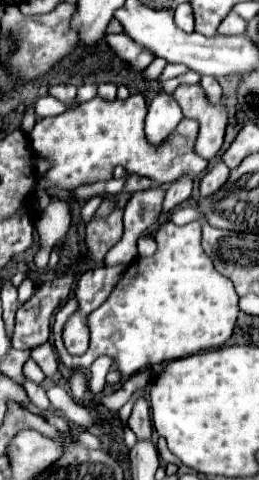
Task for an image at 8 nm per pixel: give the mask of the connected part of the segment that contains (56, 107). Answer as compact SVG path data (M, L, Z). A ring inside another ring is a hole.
M42 95L42 97L36 101L34 109L36 109L36 117L42 119L42 117L48 117L48 115L64 113L64 111L68 111L70 107L68 107L66 103L62 103L62 101L58 101L58 99L52 97L52 95Z

